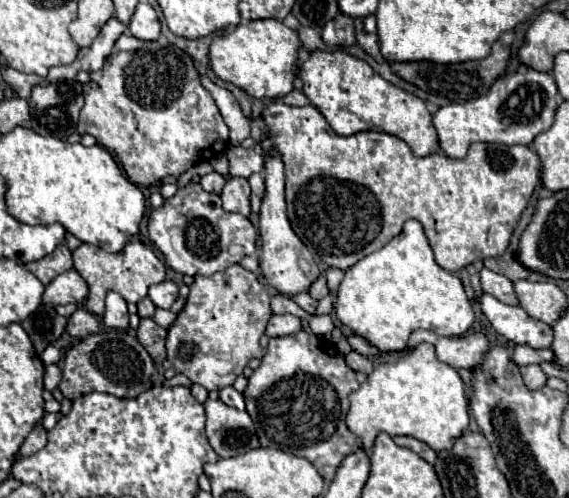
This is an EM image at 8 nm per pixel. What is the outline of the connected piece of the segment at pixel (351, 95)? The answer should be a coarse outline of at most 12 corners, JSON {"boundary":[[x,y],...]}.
{"boundary":[[314,51],[304,93],[338,135],[438,151],[426,103],[366,61]]}

